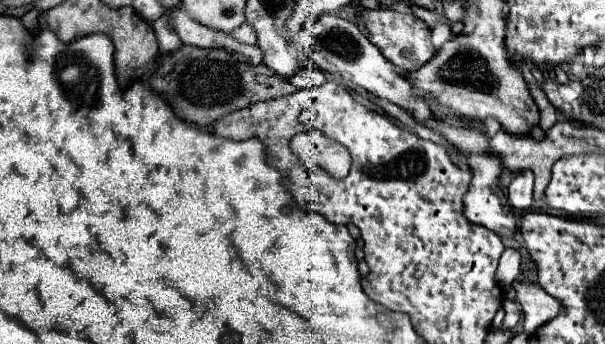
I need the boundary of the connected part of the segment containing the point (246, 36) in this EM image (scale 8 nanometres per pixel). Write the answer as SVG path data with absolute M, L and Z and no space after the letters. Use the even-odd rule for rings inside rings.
M246 22L240 28L236 28L236 32L232 32L232 34L236 36L236 40L242 40L244 44L256 44L256 32Z

